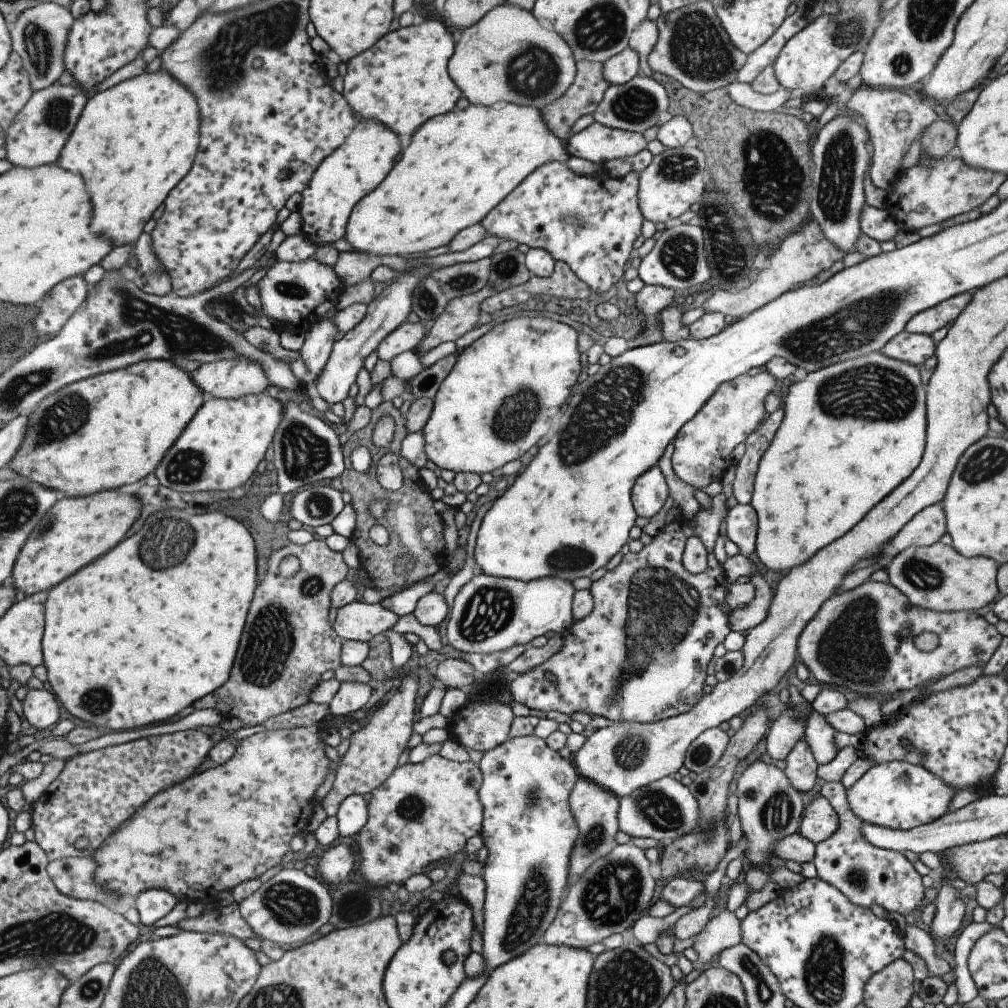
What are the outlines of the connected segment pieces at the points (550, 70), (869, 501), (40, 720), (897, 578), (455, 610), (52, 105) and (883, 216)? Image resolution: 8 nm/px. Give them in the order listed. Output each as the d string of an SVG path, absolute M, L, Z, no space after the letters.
M511 5L496 6L488 10L473 26L462 29L447 61L446 70L469 105L496 106L511 103L537 109L557 100L572 84L576 72L571 49L563 38L548 25L538 21L530 11Z
M873 351L869 353L869 356L863 355L851 360L837 362L833 366L820 368L811 374L806 373L800 380L789 385L787 394L783 398L783 404L781 404L783 418L769 446L759 459L754 474L752 497L749 501L752 509L756 512L754 552L765 568L769 568L773 572L785 572L785 570L795 568L797 564L803 564L805 560L812 558L817 550L827 546L850 528L853 528L853 525L857 524L867 514L868 510L871 510L880 500L888 496L898 484L901 484L913 472L913 469L919 464L925 444L925 394L925 385L921 382L917 365L887 358L880 351Z
M45 688L28 689L22 700L23 720L37 730L45 730L58 722L59 708L53 697Z
M937 541L927 546L908 546L885 567L888 582L907 596L913 606L935 612L977 610L997 596L996 567L987 557L961 556L951 545Z
M479 571L472 576L457 592L453 599L449 619L445 628L447 644L461 652L491 654L497 650L511 648L515 644L527 644L545 632L563 632L570 626L572 619L571 603L575 589L571 582L561 578L545 576L529 581L511 578L497 578Z
M53 83L45 90L32 92L25 106L17 112L13 124L7 129L4 158L13 164L13 167L23 168L55 163L85 102L87 102L87 94L73 84L61 86L61 84Z
M863 204L861 214L859 214L859 230L865 236L873 238L875 242L887 242L892 240L898 231L898 226L887 214L885 209L876 209L867 204Z

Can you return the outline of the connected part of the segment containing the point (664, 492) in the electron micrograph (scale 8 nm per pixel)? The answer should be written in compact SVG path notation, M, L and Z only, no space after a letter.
M653 466L637 477L630 490L631 504L636 516L651 518L669 496L667 484L659 467Z

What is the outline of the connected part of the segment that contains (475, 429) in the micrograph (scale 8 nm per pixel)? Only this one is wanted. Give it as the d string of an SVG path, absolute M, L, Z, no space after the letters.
M527 316L511 318L511 320L493 326L488 332L458 352L451 372L445 376L437 387L437 392L432 398L429 418L422 428L424 452L427 460L431 460L437 468L447 469L454 473L471 472L480 475L483 472L493 472L495 468L501 468L503 464L507 464L510 460L521 458L521 455L525 454L531 446L535 446L535 442L539 442L541 436L547 434L547 430L551 428L551 420L559 414L561 404L571 394L571 386L575 384L575 380L579 376L579 370L581 370L579 356L581 356L581 353L579 353L579 348L577 348L577 333L567 324L546 318Z

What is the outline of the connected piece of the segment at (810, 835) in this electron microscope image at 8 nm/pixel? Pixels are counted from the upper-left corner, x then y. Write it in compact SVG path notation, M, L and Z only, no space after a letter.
M825 797L811 801L801 815L798 833L814 845L827 840L837 828L837 815Z

